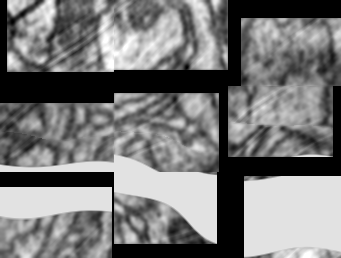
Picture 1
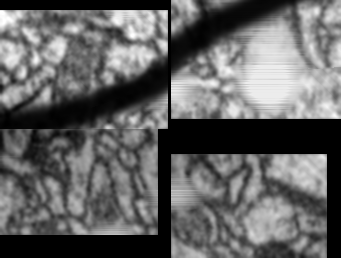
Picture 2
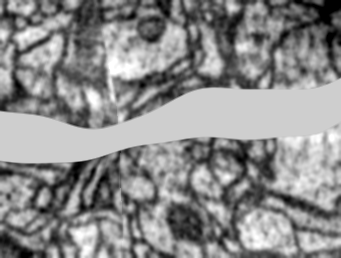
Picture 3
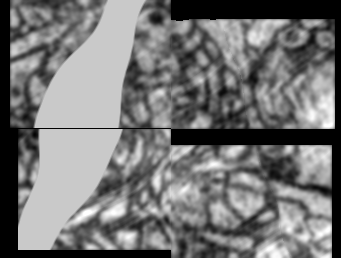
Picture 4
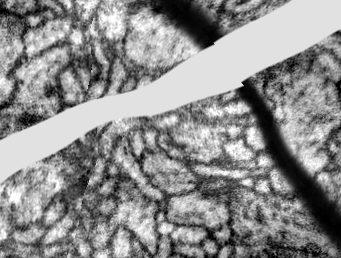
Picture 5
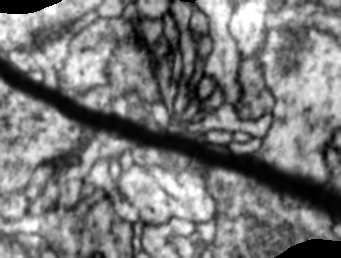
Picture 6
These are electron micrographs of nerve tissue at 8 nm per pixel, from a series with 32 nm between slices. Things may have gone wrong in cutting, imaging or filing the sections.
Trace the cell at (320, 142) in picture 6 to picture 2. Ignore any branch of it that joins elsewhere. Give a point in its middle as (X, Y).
(311, 160)

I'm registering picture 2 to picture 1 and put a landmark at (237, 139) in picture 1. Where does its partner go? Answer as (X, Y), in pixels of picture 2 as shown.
(221, 170)

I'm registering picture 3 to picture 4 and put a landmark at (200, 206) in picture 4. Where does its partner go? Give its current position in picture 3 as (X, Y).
(182, 161)

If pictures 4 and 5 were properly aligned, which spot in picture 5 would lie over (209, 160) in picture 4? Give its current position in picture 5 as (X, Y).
(229, 103)

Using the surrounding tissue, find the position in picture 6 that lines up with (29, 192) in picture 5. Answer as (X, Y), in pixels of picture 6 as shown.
(18, 155)

